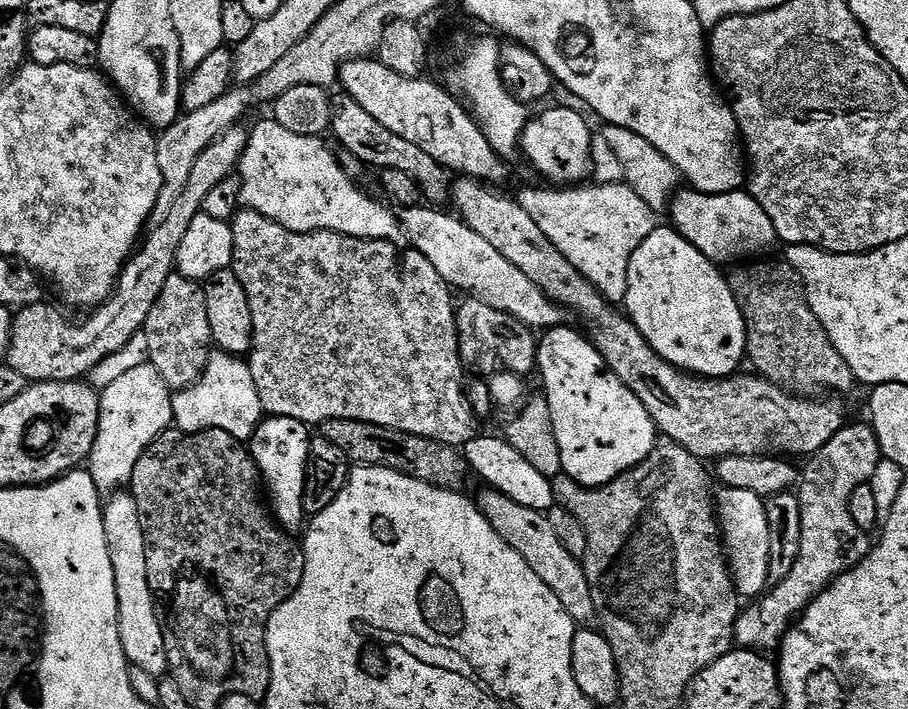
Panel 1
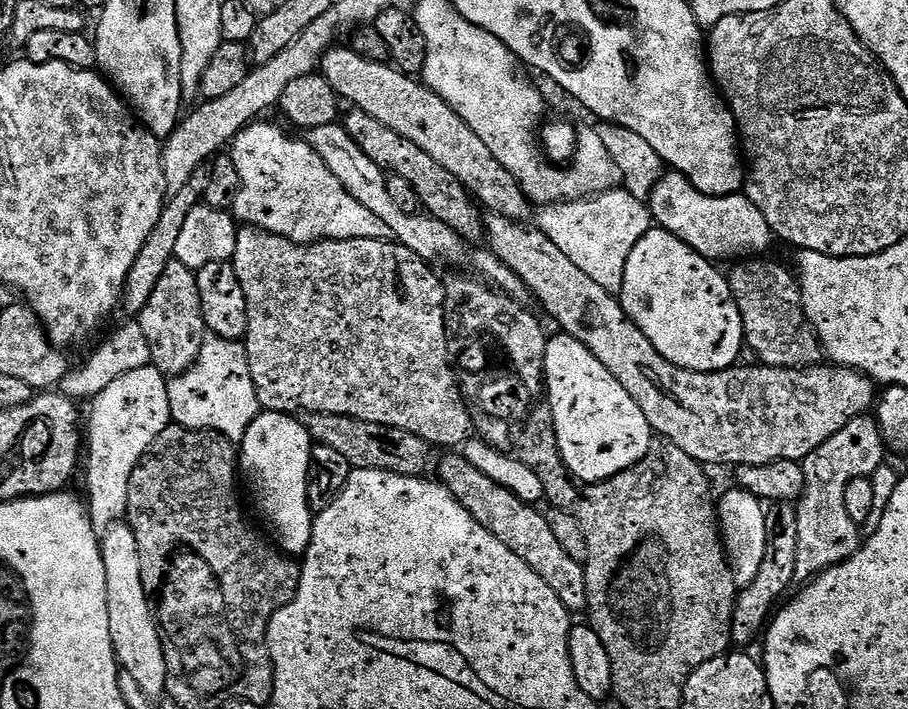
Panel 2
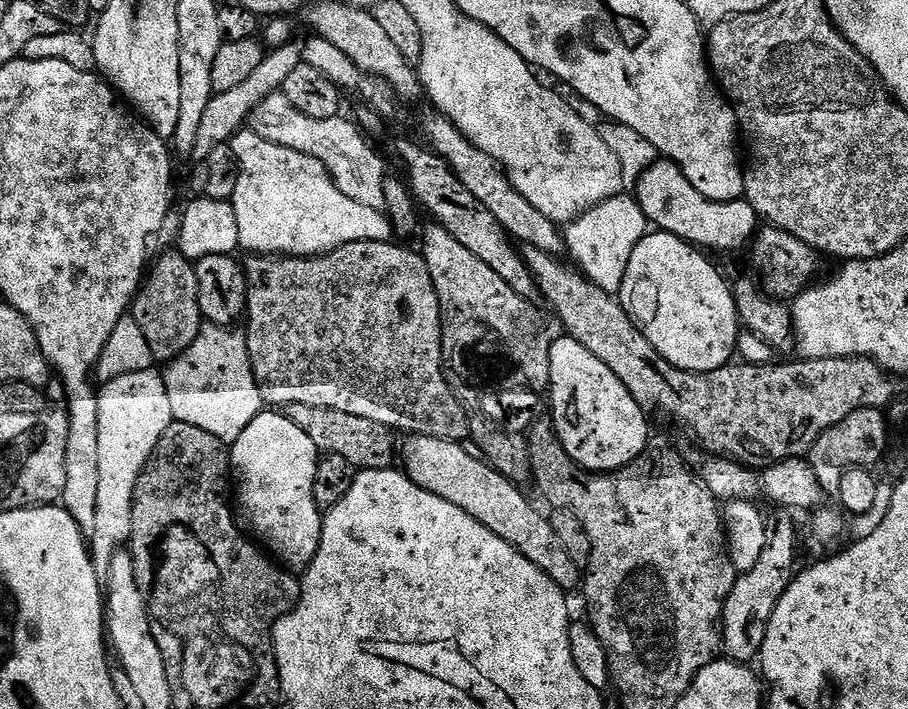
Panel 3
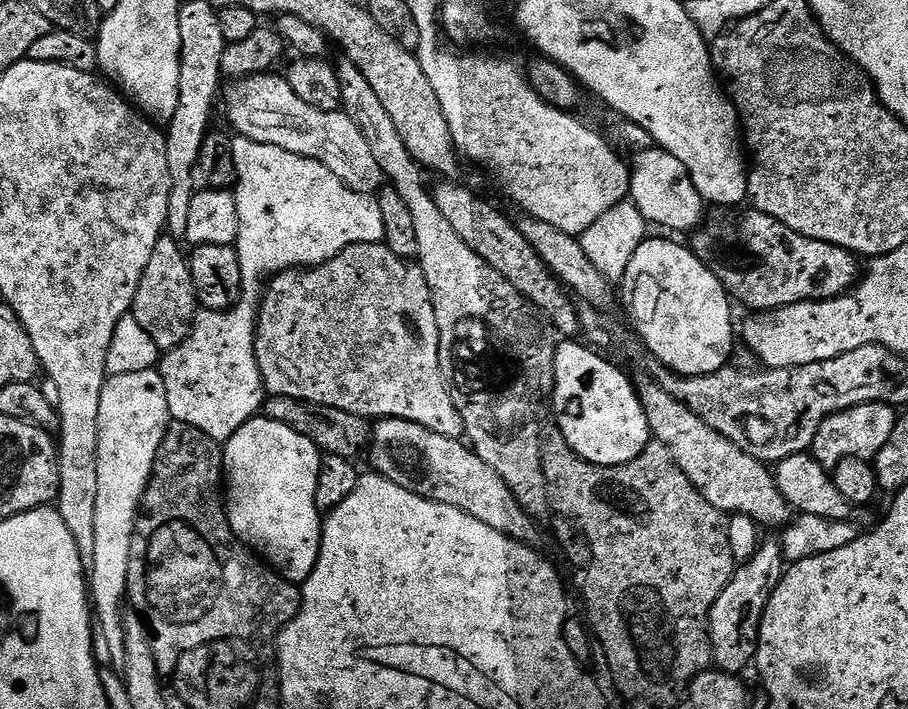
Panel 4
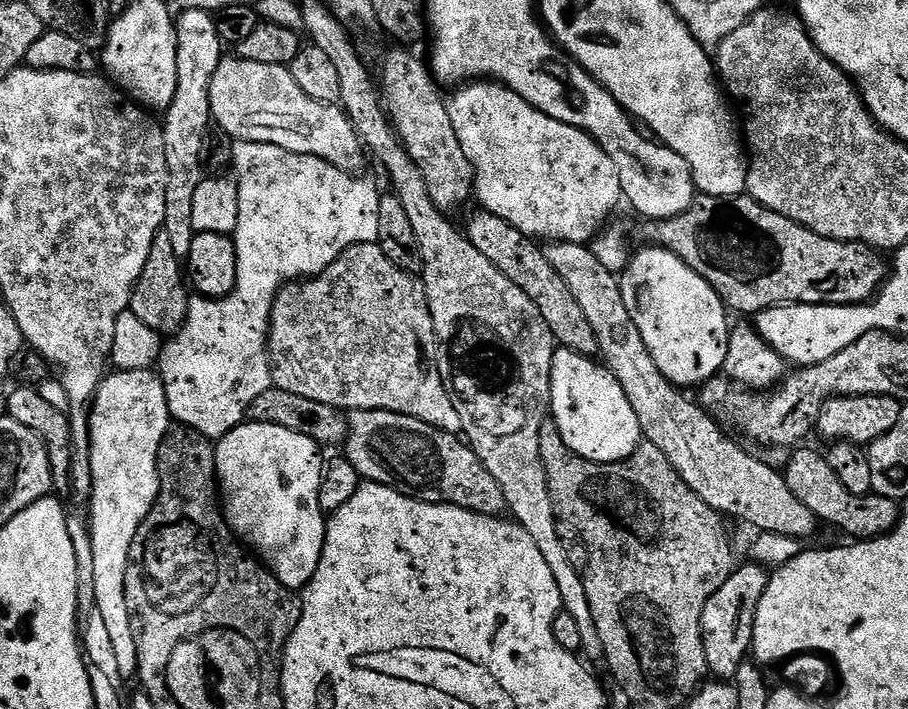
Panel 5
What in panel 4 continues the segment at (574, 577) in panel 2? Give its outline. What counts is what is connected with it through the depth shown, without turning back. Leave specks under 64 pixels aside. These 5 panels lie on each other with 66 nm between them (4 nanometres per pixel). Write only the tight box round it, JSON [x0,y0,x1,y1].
[370,420,540,546]

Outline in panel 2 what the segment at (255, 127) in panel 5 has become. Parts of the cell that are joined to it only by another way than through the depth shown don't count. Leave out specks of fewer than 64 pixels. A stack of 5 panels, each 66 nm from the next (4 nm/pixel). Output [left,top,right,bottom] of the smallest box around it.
[306,123,476,264]

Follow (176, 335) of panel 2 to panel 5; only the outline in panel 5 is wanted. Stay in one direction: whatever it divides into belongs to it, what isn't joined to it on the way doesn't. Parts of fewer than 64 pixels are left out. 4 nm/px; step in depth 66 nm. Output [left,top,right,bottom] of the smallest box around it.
[130,230,189,338]

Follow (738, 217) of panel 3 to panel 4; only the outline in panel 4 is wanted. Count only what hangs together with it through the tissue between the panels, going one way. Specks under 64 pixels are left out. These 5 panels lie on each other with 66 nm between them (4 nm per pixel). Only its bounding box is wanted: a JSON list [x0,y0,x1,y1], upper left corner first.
[630,147,706,233]

